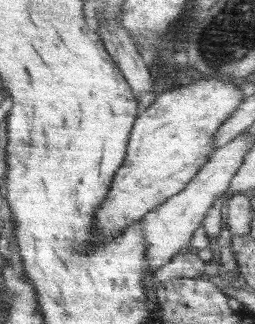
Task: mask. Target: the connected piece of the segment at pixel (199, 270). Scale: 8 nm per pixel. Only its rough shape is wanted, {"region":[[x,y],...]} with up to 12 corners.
{"region":[[177,254],[153,271],[156,283],[197,278],[204,273],[204,254]]}

